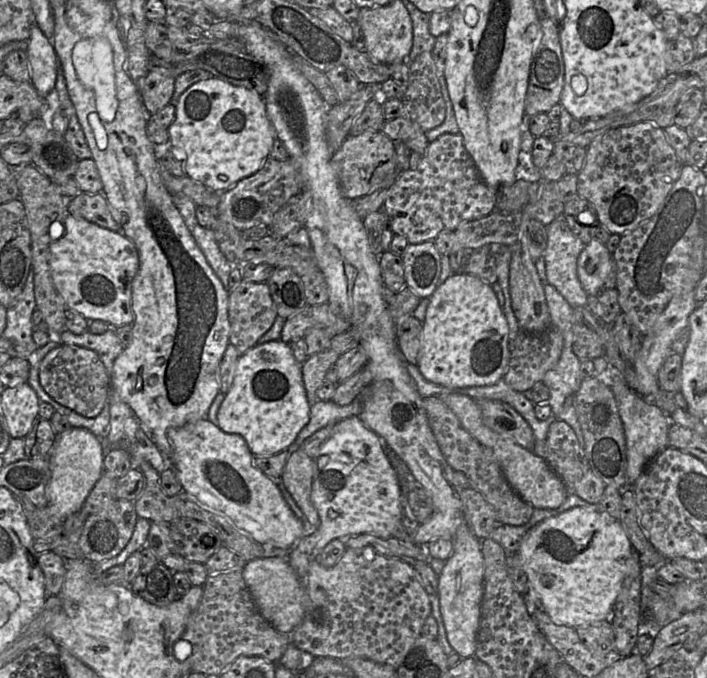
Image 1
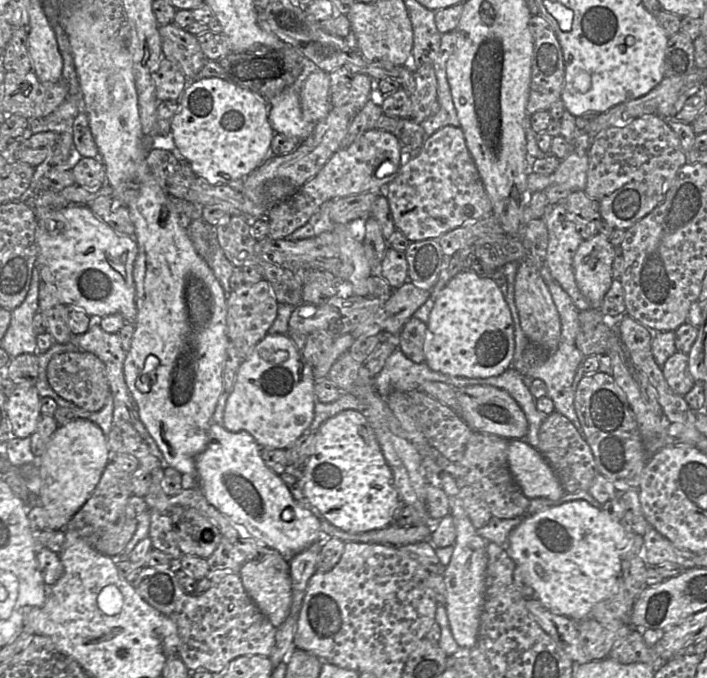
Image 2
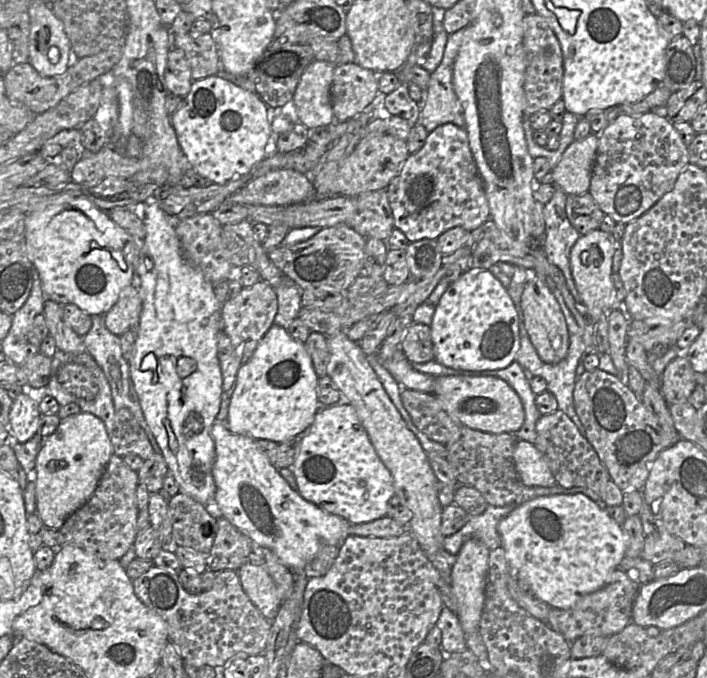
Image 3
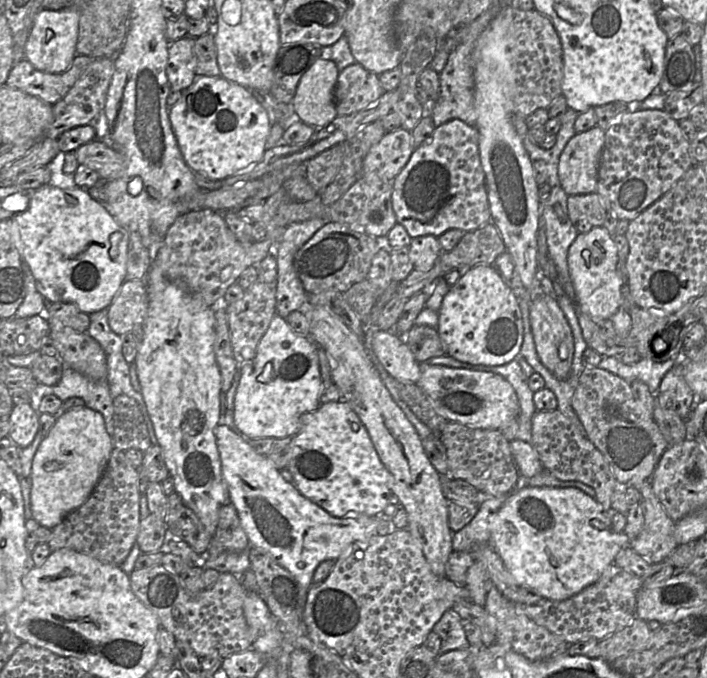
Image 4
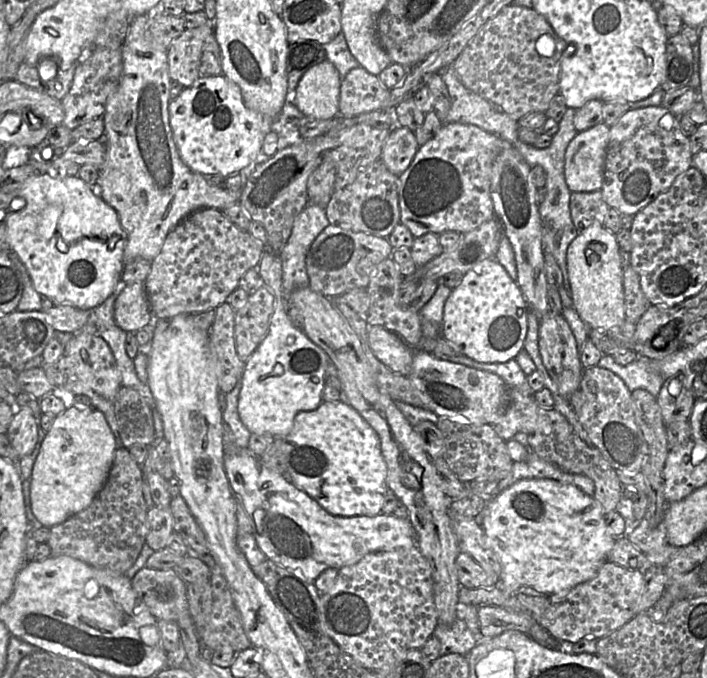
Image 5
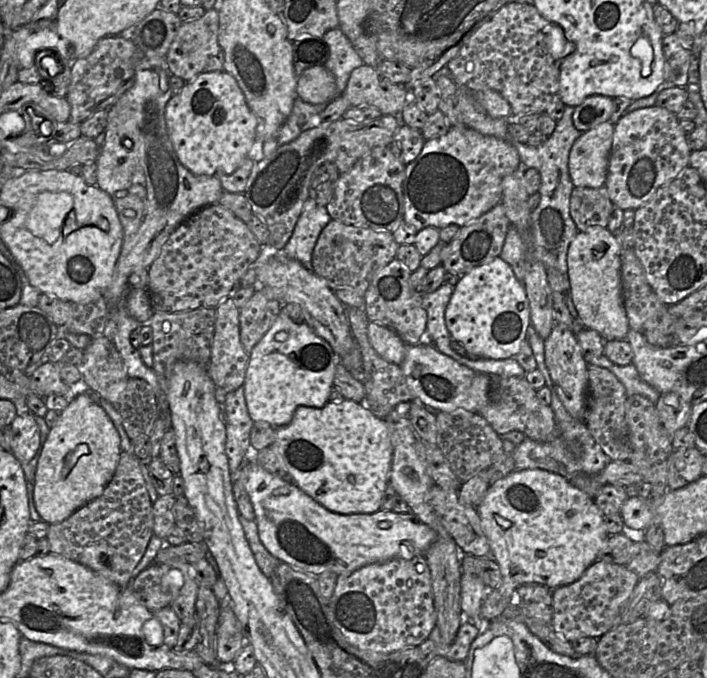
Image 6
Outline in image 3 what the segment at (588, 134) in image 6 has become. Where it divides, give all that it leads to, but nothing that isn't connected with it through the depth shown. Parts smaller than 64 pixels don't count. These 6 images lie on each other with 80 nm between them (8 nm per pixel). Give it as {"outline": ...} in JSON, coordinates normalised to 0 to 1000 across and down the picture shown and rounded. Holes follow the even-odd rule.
{"outline":[[[835,196],[825,206],[812,206],[796,224],[788,245],[762,268],[791,273],[802,288],[822,288],[833,280],[837,251],[843,235],[849,198]]]}

